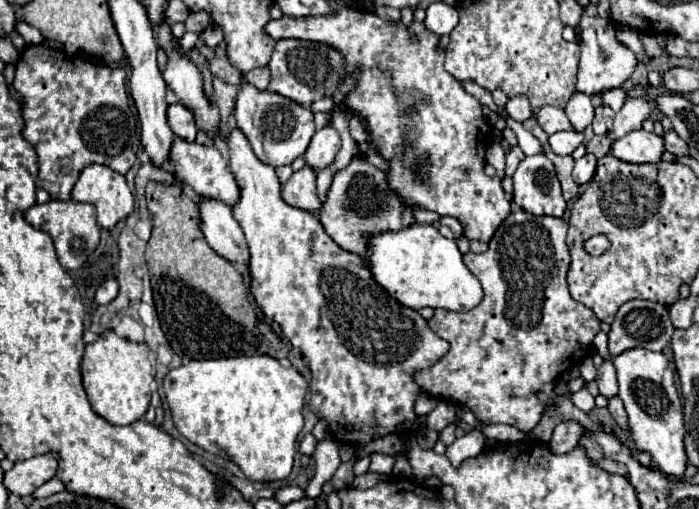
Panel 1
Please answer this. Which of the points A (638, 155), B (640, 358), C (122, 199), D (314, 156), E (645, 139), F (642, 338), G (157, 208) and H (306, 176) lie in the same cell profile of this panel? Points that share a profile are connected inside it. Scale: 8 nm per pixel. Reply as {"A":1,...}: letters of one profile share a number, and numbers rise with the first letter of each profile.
{"A":1,"B":2,"C":3,"D":4,"E":1,"F":5,"G":6,"H":7}

